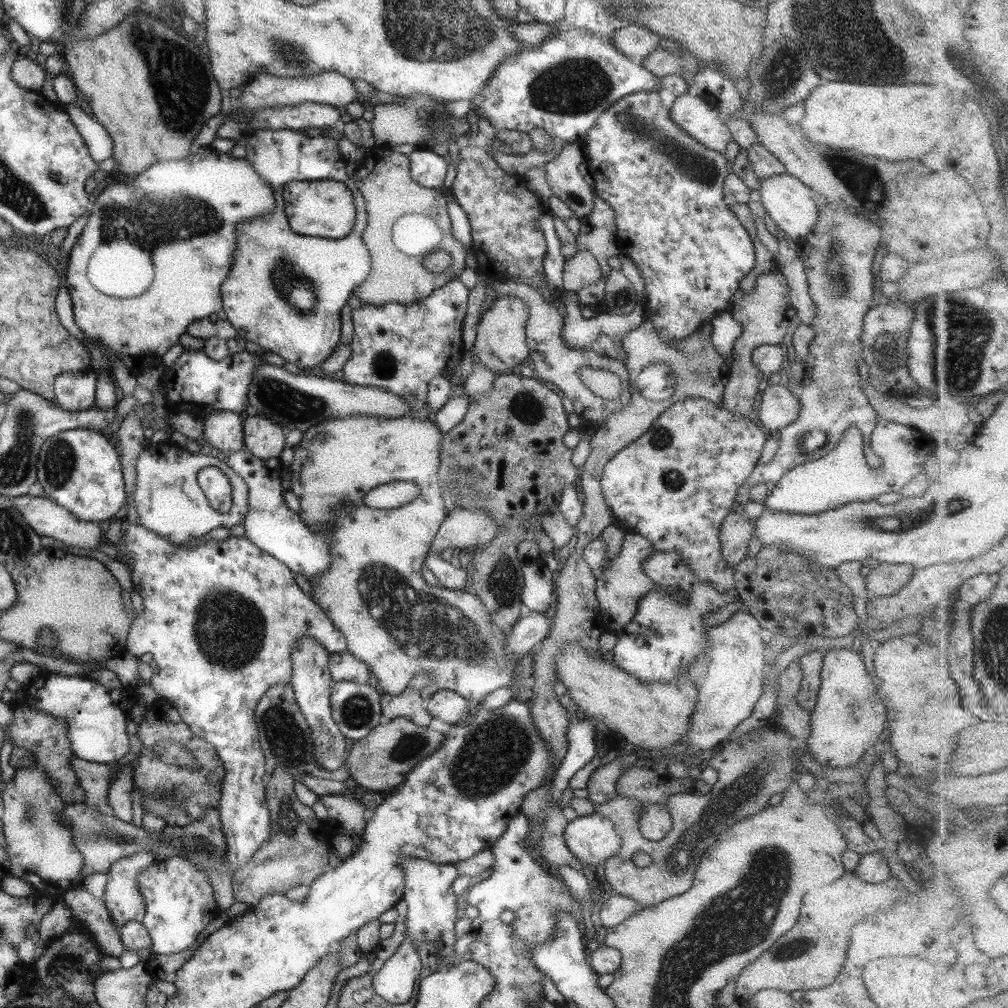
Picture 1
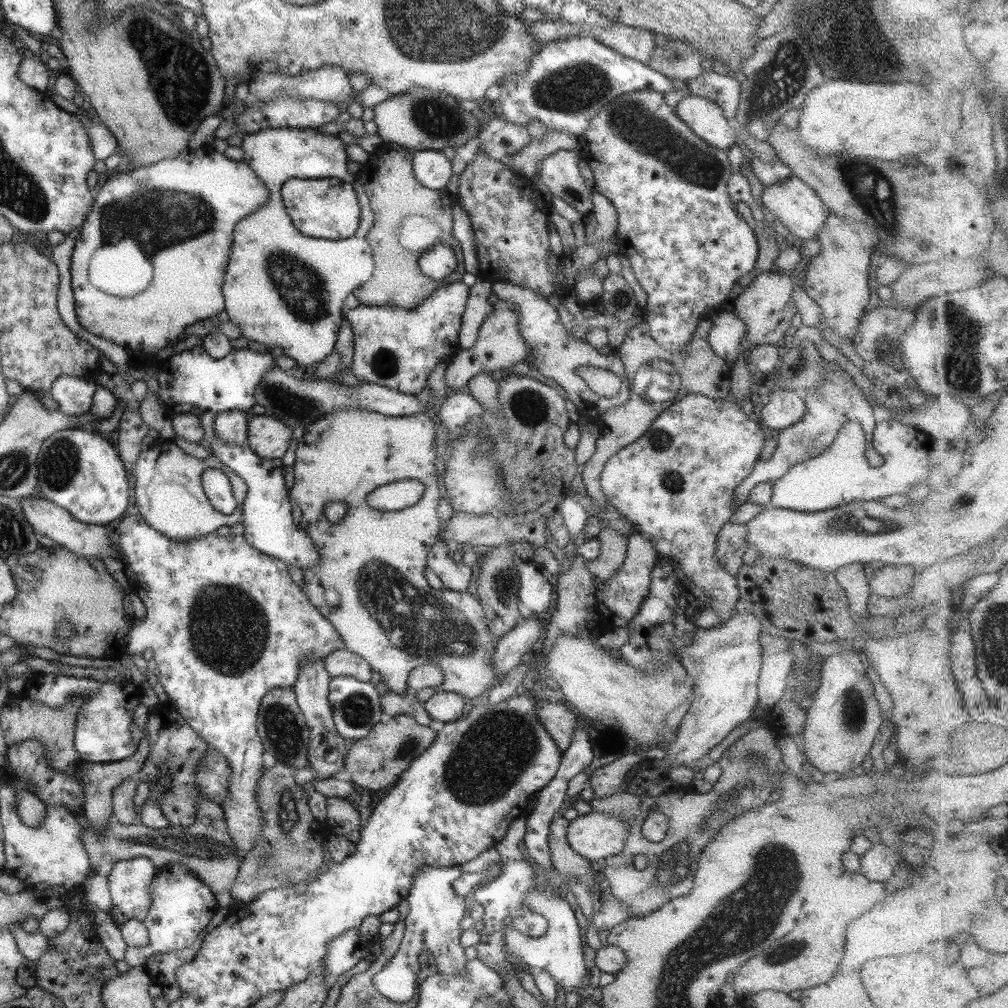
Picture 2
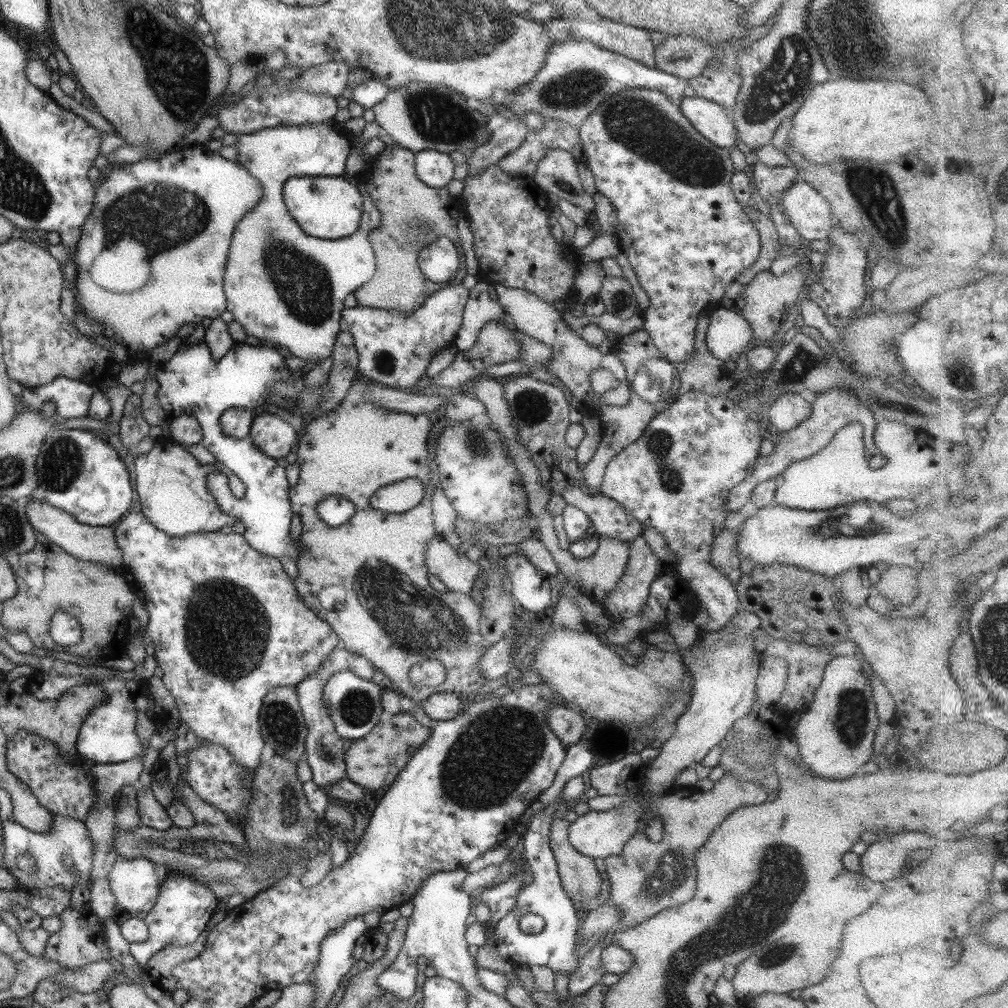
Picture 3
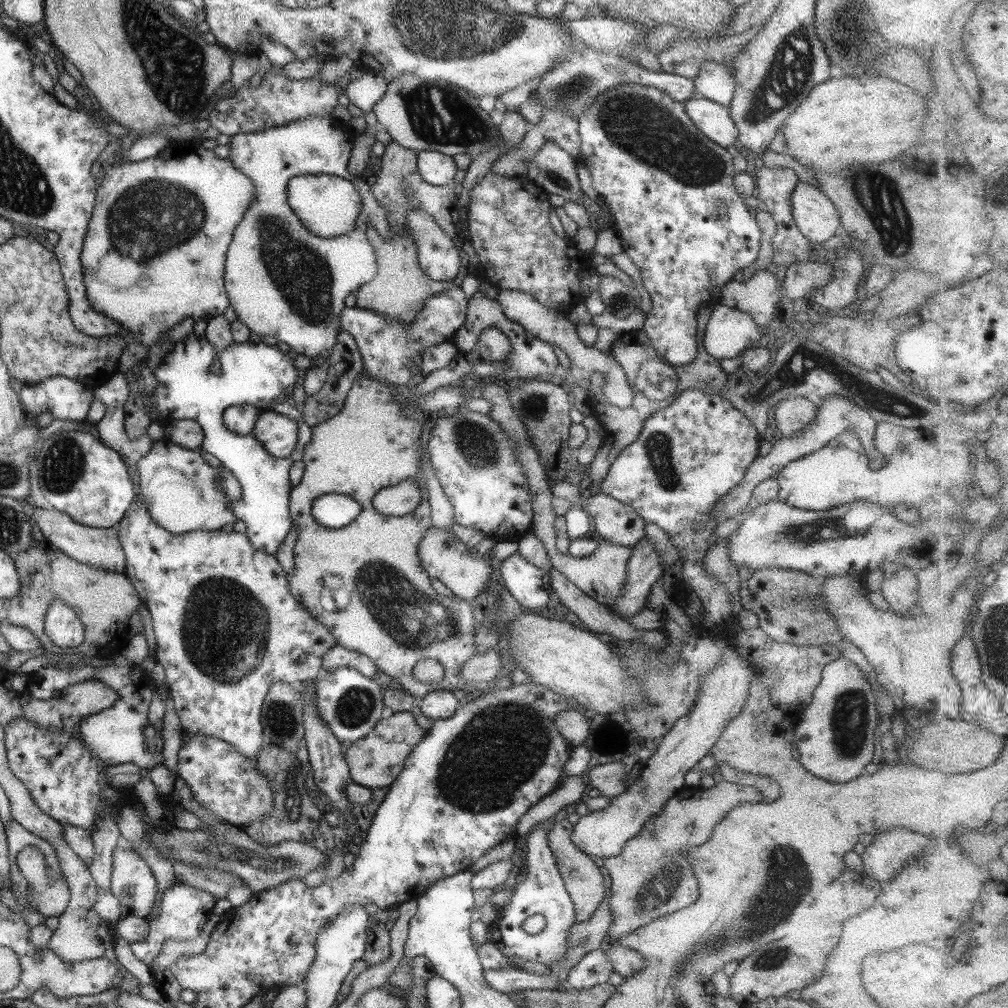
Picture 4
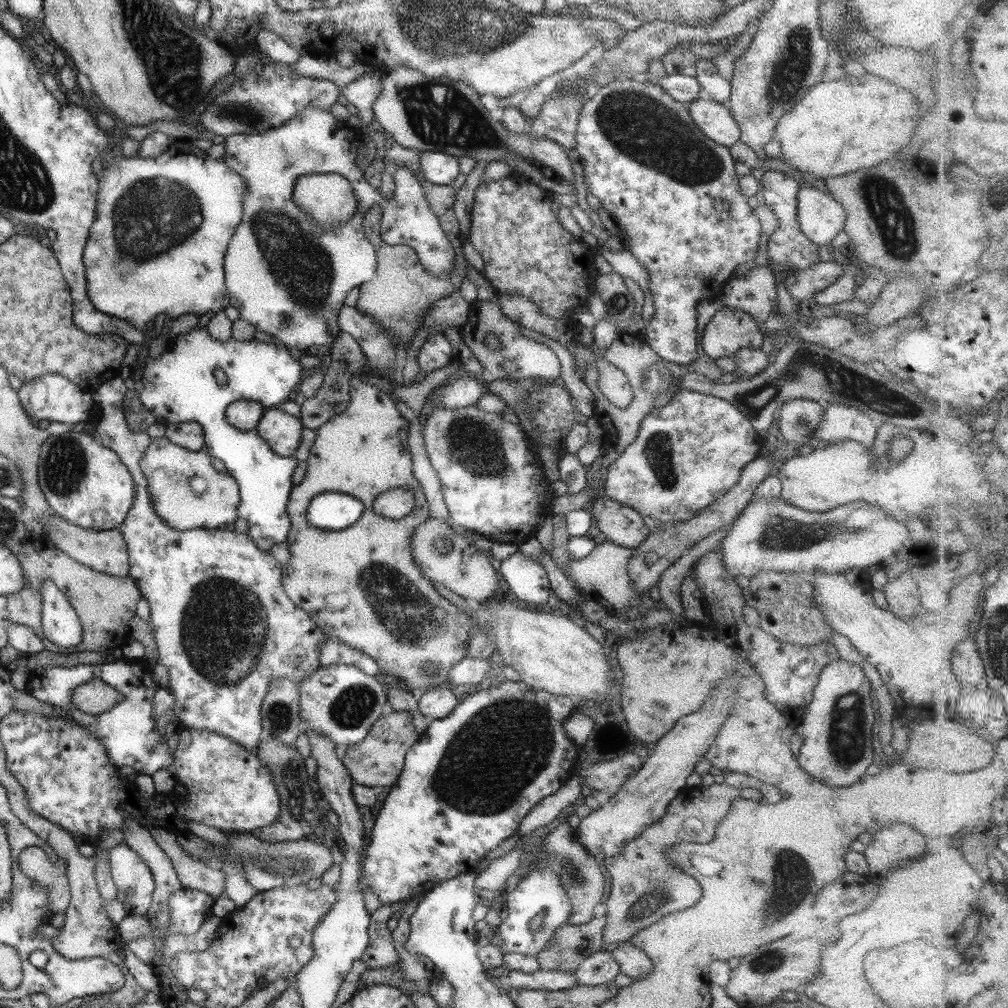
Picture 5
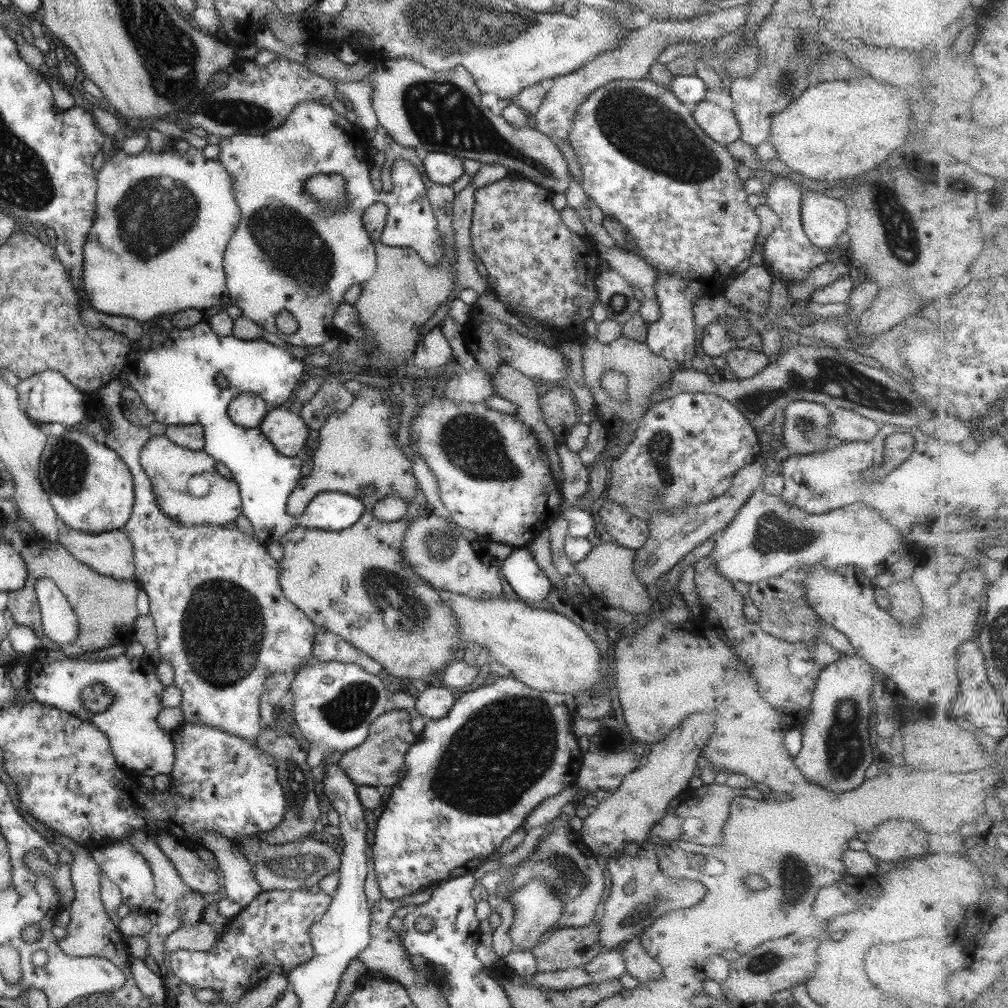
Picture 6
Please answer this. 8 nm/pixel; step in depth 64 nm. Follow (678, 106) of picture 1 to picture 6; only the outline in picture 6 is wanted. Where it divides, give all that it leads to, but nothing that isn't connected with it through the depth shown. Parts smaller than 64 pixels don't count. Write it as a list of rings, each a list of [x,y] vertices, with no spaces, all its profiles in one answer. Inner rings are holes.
[[[704,100],[692,106],[691,111],[696,125],[718,144],[727,146],[741,138],[741,129],[732,110]]]

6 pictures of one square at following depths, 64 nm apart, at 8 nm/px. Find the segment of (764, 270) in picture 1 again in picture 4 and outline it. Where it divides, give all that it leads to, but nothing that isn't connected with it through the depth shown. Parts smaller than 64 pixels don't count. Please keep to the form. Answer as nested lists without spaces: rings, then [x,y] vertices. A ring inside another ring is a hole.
[[[757,204],[750,206],[748,209],[753,214],[753,217],[758,223],[758,228],[761,230],[761,247],[758,258],[750,264],[750,266],[742,268],[742,270],[734,275],[734,279],[738,282],[750,280],[758,270],[771,268],[774,264],[772,258],[774,258],[776,252],[772,244],[773,238],[777,233],[777,225],[775,224],[773,216],[762,206],[758,206]]]

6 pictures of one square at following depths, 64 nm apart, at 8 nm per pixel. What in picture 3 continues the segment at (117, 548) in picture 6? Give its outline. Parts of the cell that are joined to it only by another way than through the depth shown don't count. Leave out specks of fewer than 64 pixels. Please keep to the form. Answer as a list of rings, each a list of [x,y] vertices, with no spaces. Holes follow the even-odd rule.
[[[30,499],[23,501],[27,508],[27,518],[39,534],[43,534],[49,543],[61,546],[68,554],[90,562],[101,562],[106,566],[123,566],[123,554],[118,548],[115,530],[106,526],[88,526],[76,522],[75,518],[64,510],[50,504],[41,504]]]

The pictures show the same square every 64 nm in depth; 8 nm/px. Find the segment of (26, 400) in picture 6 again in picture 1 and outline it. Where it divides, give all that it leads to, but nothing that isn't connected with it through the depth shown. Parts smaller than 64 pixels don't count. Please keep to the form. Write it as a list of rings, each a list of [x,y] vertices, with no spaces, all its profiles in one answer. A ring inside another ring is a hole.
[[[97,372],[60,373],[55,380],[56,406],[68,412],[85,411],[95,406]]]

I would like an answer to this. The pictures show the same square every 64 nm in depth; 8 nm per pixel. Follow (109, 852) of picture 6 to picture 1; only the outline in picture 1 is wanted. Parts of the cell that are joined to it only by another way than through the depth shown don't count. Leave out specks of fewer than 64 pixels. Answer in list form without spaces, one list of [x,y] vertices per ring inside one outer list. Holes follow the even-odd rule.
[[[140,851],[117,860],[106,872],[105,907],[118,933],[127,922],[141,922],[145,915],[144,901],[135,878],[154,860],[152,851]]]

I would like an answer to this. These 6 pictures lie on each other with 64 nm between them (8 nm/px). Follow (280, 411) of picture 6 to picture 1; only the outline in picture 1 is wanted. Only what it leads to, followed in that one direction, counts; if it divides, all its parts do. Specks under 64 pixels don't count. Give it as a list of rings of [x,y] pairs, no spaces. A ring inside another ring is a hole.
[[[247,416],[243,420],[244,448],[252,454],[252,456],[260,459],[278,461],[282,449],[286,447],[284,443],[285,432],[277,424],[271,420],[258,416]]]

